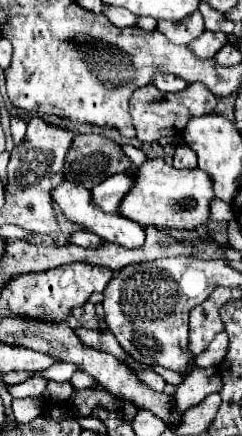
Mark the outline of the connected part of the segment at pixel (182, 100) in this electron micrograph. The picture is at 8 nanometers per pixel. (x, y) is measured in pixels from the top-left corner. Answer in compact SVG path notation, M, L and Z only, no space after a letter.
M150 83L140 87L132 95L130 113L132 113L132 121L136 129L136 139L140 143L152 143L152 141L158 141L160 137L176 135L176 129L172 127L178 127L178 113L196 113L196 117L216 113L216 97L202 83L192 83L180 93L164 93Z

